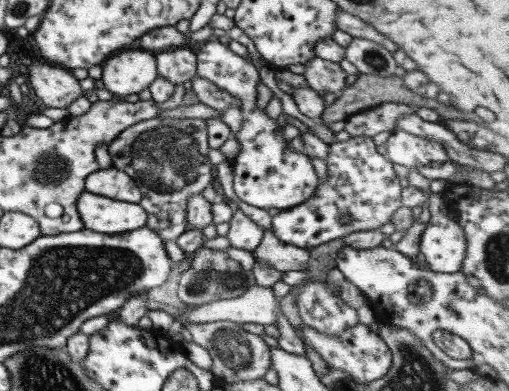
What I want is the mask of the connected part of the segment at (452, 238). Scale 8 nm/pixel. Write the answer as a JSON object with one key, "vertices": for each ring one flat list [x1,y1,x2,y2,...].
{"vertices":[[432,193,429,198,429,221,422,231,420,252,424,254,424,260,428,262,430,270,438,273,452,274,462,270,462,263,466,256,466,236,456,218,451,219,442,212,446,208,446,202,441,193]]}

